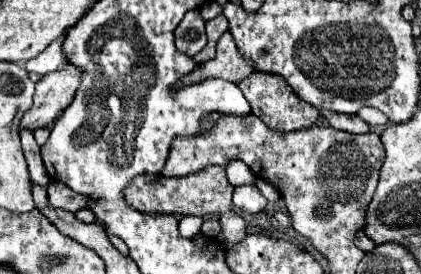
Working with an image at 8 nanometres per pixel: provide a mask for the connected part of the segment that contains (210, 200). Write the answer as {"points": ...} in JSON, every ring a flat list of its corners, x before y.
{"points":[[206,166,206,170,198,170,198,174,188,174,188,176,180,176,180,178,166,178,166,176,146,176,146,174,140,174,136,176,128,186,126,186,126,192,124,192,124,198,130,206,134,206,138,212,158,212,158,214,192,214,192,216,206,216,206,214,220,214,222,231,220,233,220,239,225,243,227,249,238,244,244,236,246,236,246,222,236,216,230,206,232,206,232,190,234,186,228,182,228,176,226,176,226,168,224,166]]}

